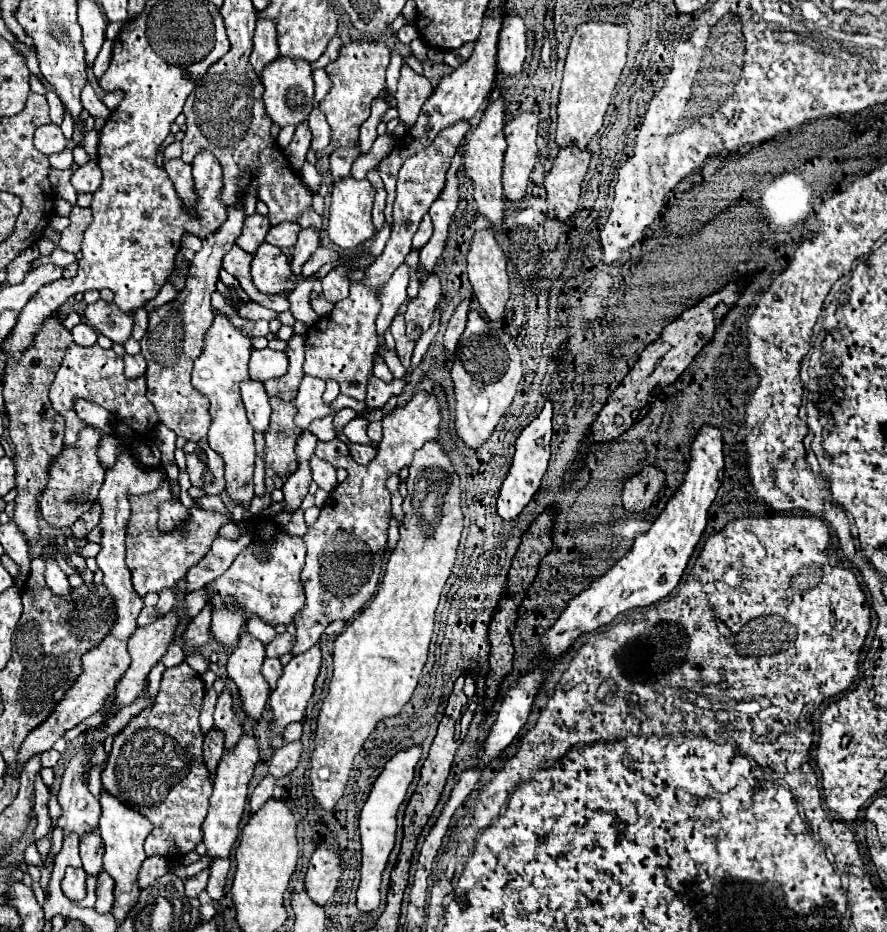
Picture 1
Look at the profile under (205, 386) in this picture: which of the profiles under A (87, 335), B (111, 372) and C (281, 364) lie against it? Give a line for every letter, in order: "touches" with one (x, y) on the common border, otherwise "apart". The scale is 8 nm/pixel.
A: apart
B: apart
C: touches (248, 362)

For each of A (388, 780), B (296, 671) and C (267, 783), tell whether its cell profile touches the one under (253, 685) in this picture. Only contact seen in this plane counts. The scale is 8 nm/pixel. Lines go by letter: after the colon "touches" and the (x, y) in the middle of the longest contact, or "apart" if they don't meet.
A: apart
B: touches (268, 698)
C: apart

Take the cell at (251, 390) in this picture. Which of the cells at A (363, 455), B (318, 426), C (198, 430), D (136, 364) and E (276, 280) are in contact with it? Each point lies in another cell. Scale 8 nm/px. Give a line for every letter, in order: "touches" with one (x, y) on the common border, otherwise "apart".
A: apart
B: apart
C: apart
D: apart
E: apart

